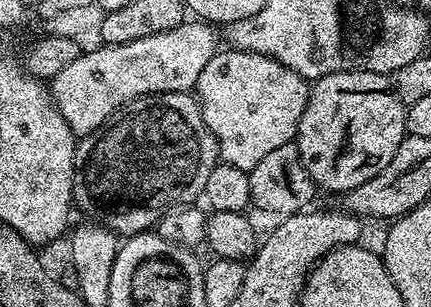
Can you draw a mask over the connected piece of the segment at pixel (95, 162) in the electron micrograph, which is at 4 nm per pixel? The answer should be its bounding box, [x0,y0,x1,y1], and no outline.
[74,92,219,237]

